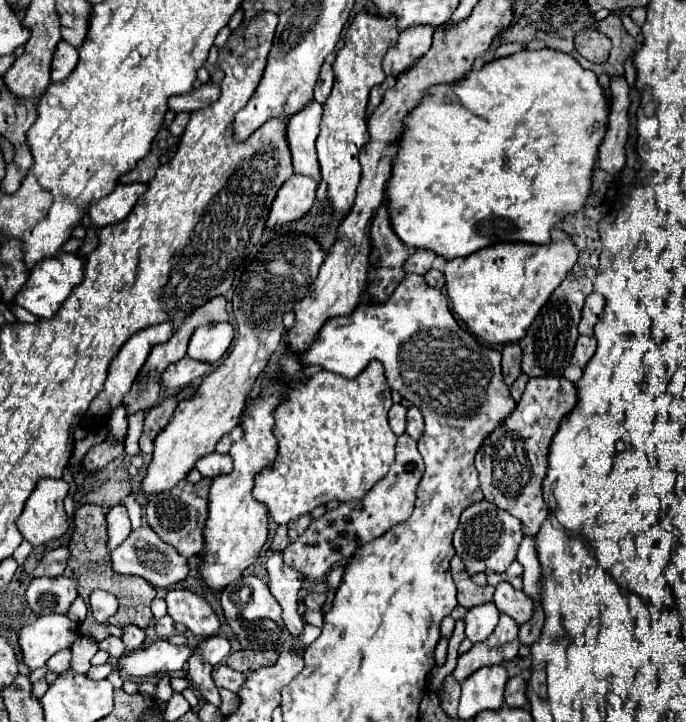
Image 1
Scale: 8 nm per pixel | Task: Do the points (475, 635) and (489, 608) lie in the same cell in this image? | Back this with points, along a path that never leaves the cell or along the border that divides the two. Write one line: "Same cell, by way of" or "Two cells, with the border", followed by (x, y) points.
Same cell, by way of (479, 636)

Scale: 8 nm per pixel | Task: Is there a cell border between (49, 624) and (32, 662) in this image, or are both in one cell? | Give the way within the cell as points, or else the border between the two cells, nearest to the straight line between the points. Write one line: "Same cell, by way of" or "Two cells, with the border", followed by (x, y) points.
Same cell, by way of (41, 643)

